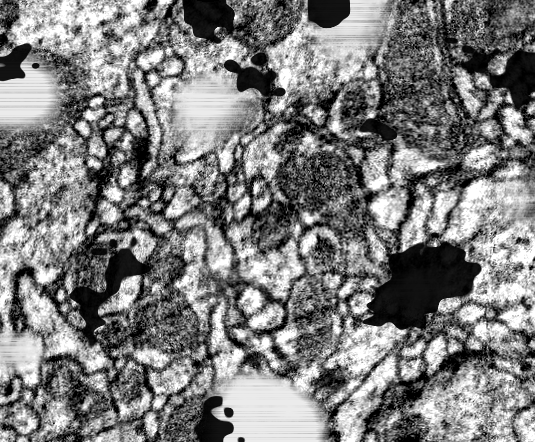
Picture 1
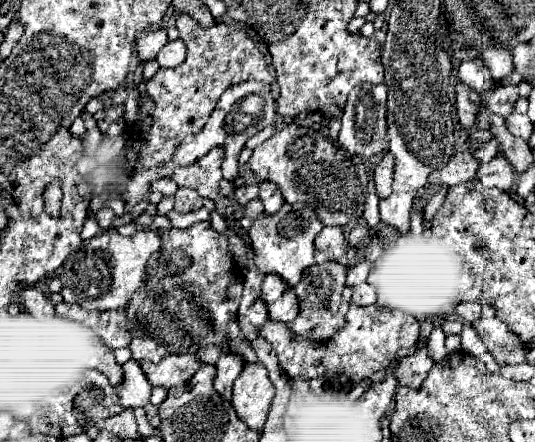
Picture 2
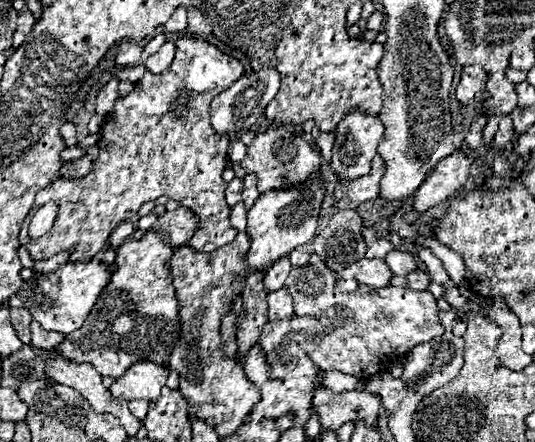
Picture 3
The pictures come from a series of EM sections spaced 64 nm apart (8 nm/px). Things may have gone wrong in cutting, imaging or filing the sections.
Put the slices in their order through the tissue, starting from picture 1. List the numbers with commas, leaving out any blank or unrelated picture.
1, 2, 3

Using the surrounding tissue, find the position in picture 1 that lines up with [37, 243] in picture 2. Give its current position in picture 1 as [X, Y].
[43, 241]

